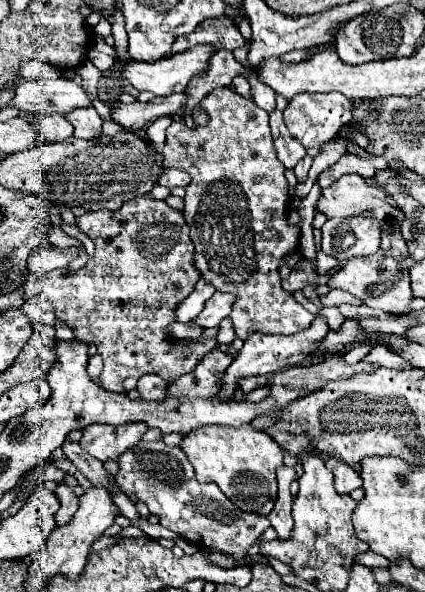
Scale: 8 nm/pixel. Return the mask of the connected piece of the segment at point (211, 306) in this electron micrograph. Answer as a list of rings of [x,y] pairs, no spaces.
[[[215,292],[207,302],[205,302],[205,308],[203,312],[195,318],[197,324],[201,324],[203,328],[209,328],[209,326],[217,326],[225,316],[229,316],[231,312],[231,306],[235,304],[235,296],[229,294],[229,292]]]

